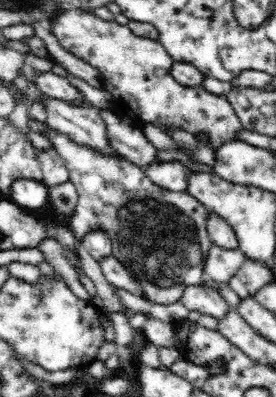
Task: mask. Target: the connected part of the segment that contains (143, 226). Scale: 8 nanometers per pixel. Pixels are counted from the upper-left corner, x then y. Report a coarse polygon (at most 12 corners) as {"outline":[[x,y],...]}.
{"outline":[[50,128],[78,192],[79,265],[122,307],[79,242],[102,230],[151,302],[205,281],[207,207],[124,157]]}

